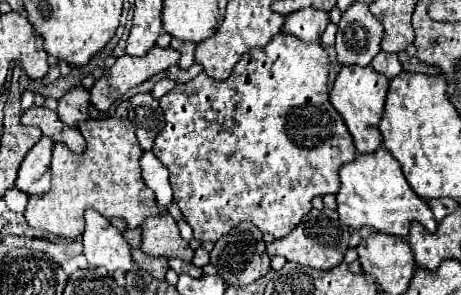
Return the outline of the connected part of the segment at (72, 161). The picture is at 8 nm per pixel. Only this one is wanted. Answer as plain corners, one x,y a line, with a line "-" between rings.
122,107
121,113
121,117
89,118
77,124
87,140
83,154
71,152
61,142
53,146
51,190
43,196
29,196
25,208
25,220
31,228
41,228
59,238
73,240
83,234
83,212
87,208
97,210
105,218
123,218
131,228
137,228
145,218
159,214
155,194
141,178
139,156
143,150
137,144
135,128
127,120
127,110

